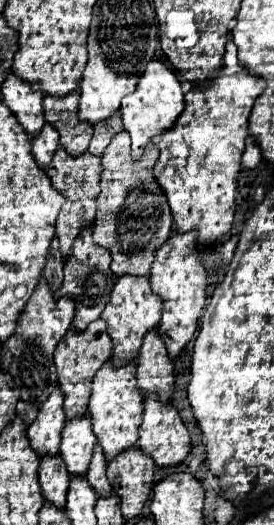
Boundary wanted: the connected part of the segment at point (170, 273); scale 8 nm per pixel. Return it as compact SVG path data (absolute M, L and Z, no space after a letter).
M173 232L173 236L155 252L155 262L153 262L149 280L151 280L151 290L163 302L163 318L159 324L159 336L163 338L171 360L175 360L193 338L199 316L207 300L207 294L205 294L207 272L199 258L201 254L195 244L195 232L185 232L185 234Z

